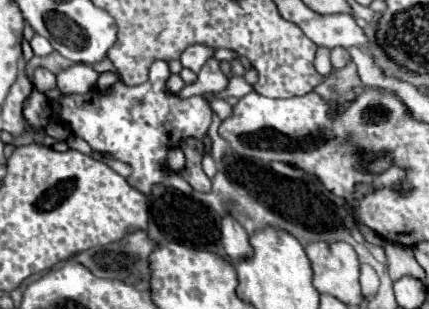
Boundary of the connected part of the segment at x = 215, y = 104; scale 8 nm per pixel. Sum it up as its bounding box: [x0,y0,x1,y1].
[202,93,232,119]

